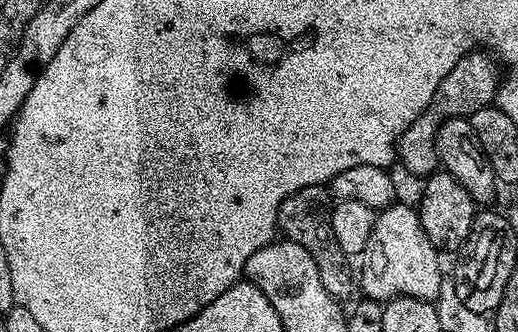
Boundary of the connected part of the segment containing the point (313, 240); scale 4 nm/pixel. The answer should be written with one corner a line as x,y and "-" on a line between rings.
325,186
305,187
289,195
278,210
278,226
285,238
296,245
304,245
308,253
312,253
312,261
316,261
316,269
320,269
320,281
324,281
324,289
333,299
346,301
356,283
350,280
351,260
340,249
336,241
336,233
332,233
332,196

